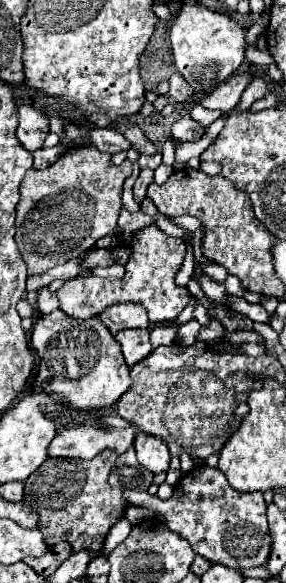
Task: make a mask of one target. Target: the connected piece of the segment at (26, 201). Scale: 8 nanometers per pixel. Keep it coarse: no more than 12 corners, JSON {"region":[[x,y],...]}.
{"region":[[70,149],[20,185],[28,275],[114,233],[128,159]]}

